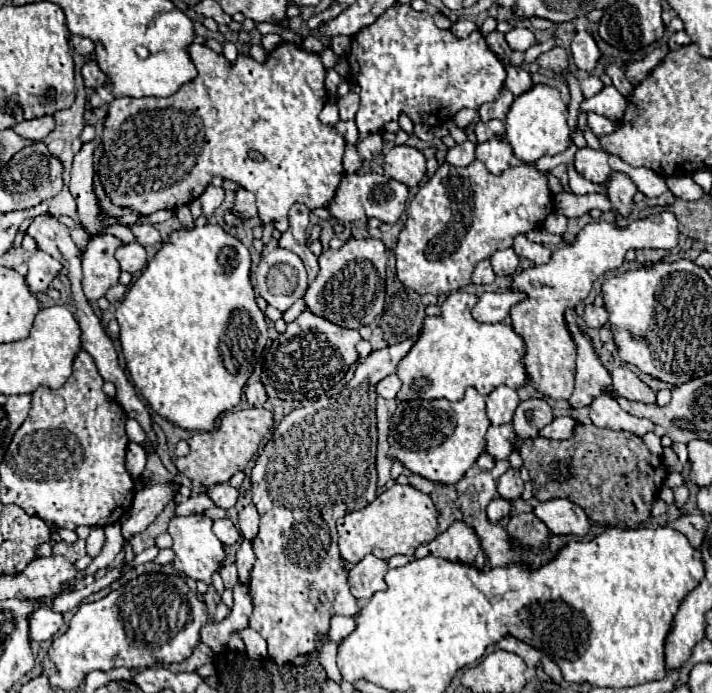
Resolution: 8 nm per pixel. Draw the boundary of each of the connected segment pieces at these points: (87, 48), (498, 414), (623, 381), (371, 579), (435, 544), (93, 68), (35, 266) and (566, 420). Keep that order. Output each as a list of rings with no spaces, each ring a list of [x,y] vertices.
[[[72,35],[72,37],[70,37],[70,43],[72,43],[74,51],[76,51],[78,55],[82,55],[82,57],[90,57],[90,55],[94,53],[94,43],[92,43],[90,39],[86,39],[86,37]]]
[[[500,385],[486,397],[486,415],[492,425],[510,423],[520,399],[512,387]]]
[[[618,367],[612,371],[612,387],[620,397],[628,401],[656,403],[656,395],[650,391],[650,387],[644,385],[628,367]]]
[[[366,555],[354,569],[348,571],[348,585],[350,593],[356,599],[368,601],[376,591],[384,591],[384,575],[388,571],[388,565],[384,559],[378,559],[374,555]]]
[[[454,521],[434,541],[420,545],[416,549],[418,559],[426,555],[442,557],[448,561],[460,561],[464,565],[476,565],[476,569],[486,567],[486,557],[484,557],[484,551],[480,549],[480,541],[476,533],[470,527],[466,527],[462,521]]]
[[[90,59],[82,67],[82,77],[84,77],[84,85],[88,89],[96,89],[96,87],[100,87],[100,85],[106,83],[106,75],[100,71],[98,63],[90,61]]]
[[[36,251],[28,261],[28,273],[26,273],[28,289],[32,289],[34,295],[44,293],[60,269],[62,265],[56,259],[52,259],[44,251]]]
[[[556,417],[550,425],[546,425],[540,435],[548,437],[548,439],[568,439],[574,435],[578,421],[572,417]]]

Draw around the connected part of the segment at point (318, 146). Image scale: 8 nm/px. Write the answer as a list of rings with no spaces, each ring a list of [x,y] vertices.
[[[192,43],[188,53],[198,69],[198,77],[182,85],[178,93],[164,99],[122,97],[108,105],[100,179],[112,203],[132,207],[142,215],[160,209],[178,209],[198,199],[212,177],[222,177],[252,191],[260,219],[264,223],[274,221],[278,231],[288,229],[288,209],[294,203],[304,203],[310,209],[328,207],[344,175],[342,155],[346,143],[334,127],[322,125],[318,119],[328,101],[324,89],[326,69],[320,63],[320,55],[302,51],[294,43],[276,47],[262,65],[248,55],[238,55],[238,61],[230,65],[224,55],[198,43]]]

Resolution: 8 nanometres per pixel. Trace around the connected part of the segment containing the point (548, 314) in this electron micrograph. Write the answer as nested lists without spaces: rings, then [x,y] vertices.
[[[672,211],[652,213],[632,221],[624,229],[606,221],[594,221],[576,235],[574,245],[554,251],[550,263],[528,267],[514,275],[510,289],[522,289],[528,295],[528,301],[512,307],[510,317],[514,329],[526,339],[526,371],[540,393],[554,399],[568,399],[574,389],[576,345],[566,329],[564,311],[586,299],[598,277],[618,269],[628,249],[674,249],[678,245],[678,235],[678,221]]]

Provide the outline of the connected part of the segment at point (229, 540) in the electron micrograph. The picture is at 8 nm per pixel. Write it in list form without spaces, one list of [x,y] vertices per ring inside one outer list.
[[[230,519],[214,521],[214,533],[224,545],[234,545],[240,539],[240,533],[238,533],[238,529],[234,527],[234,523]]]

